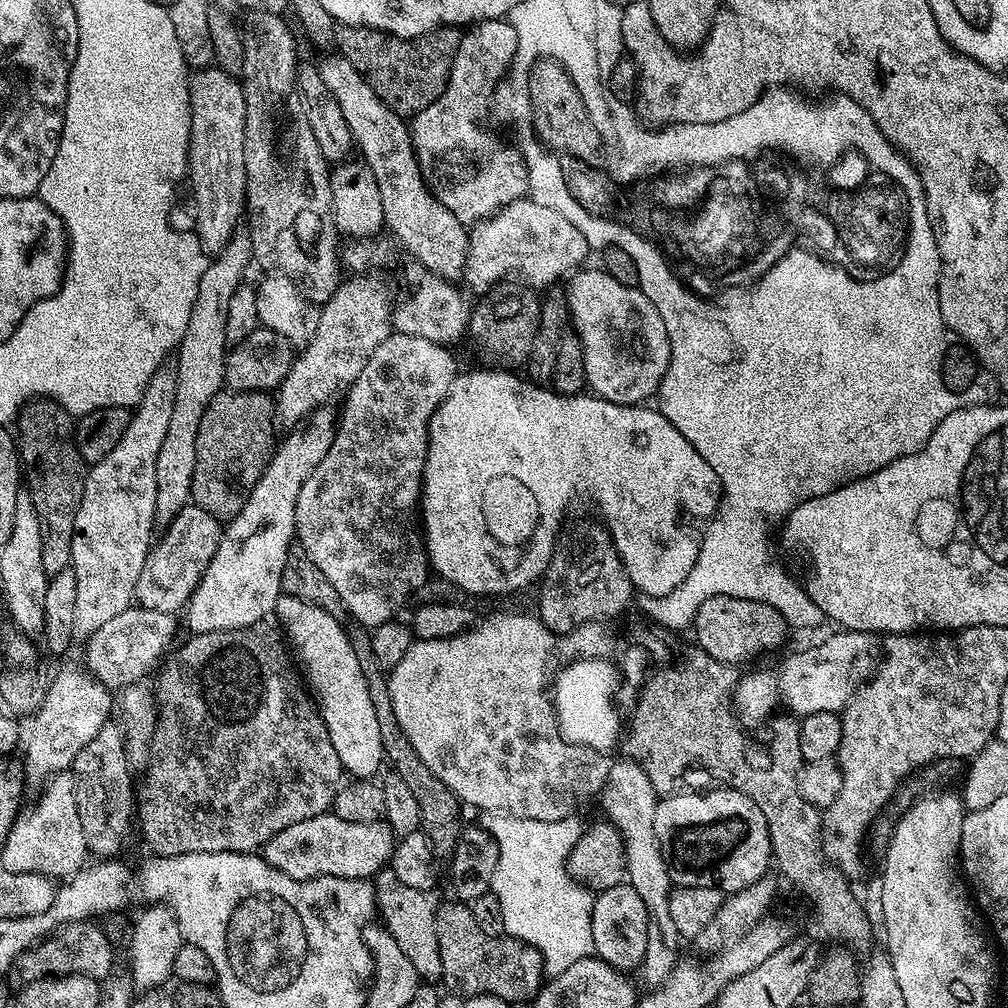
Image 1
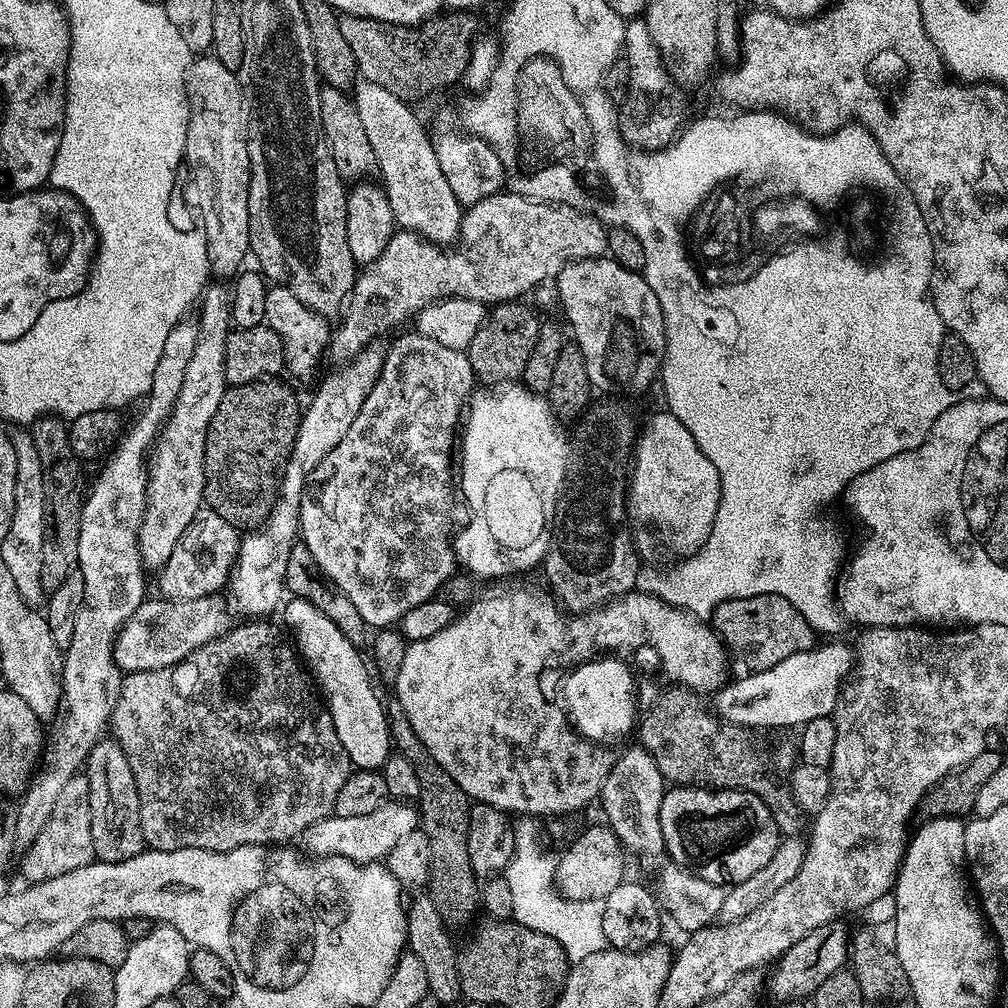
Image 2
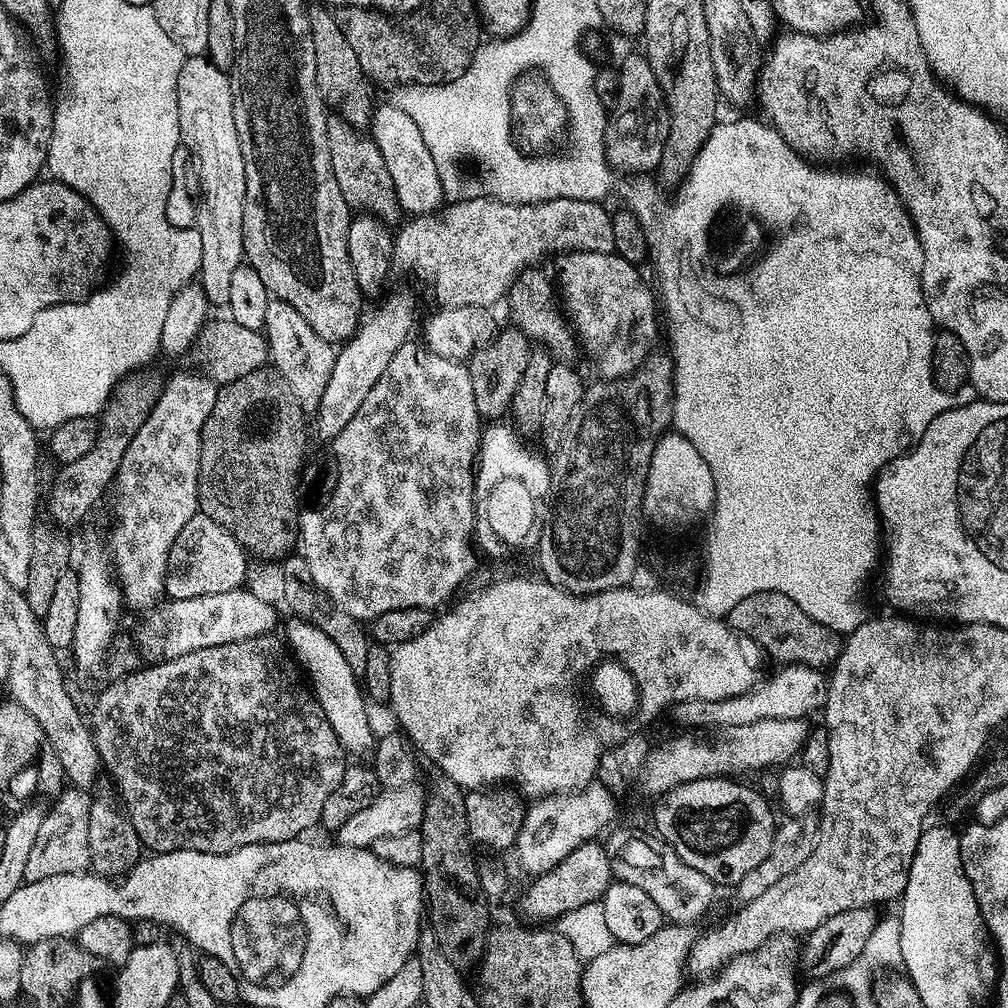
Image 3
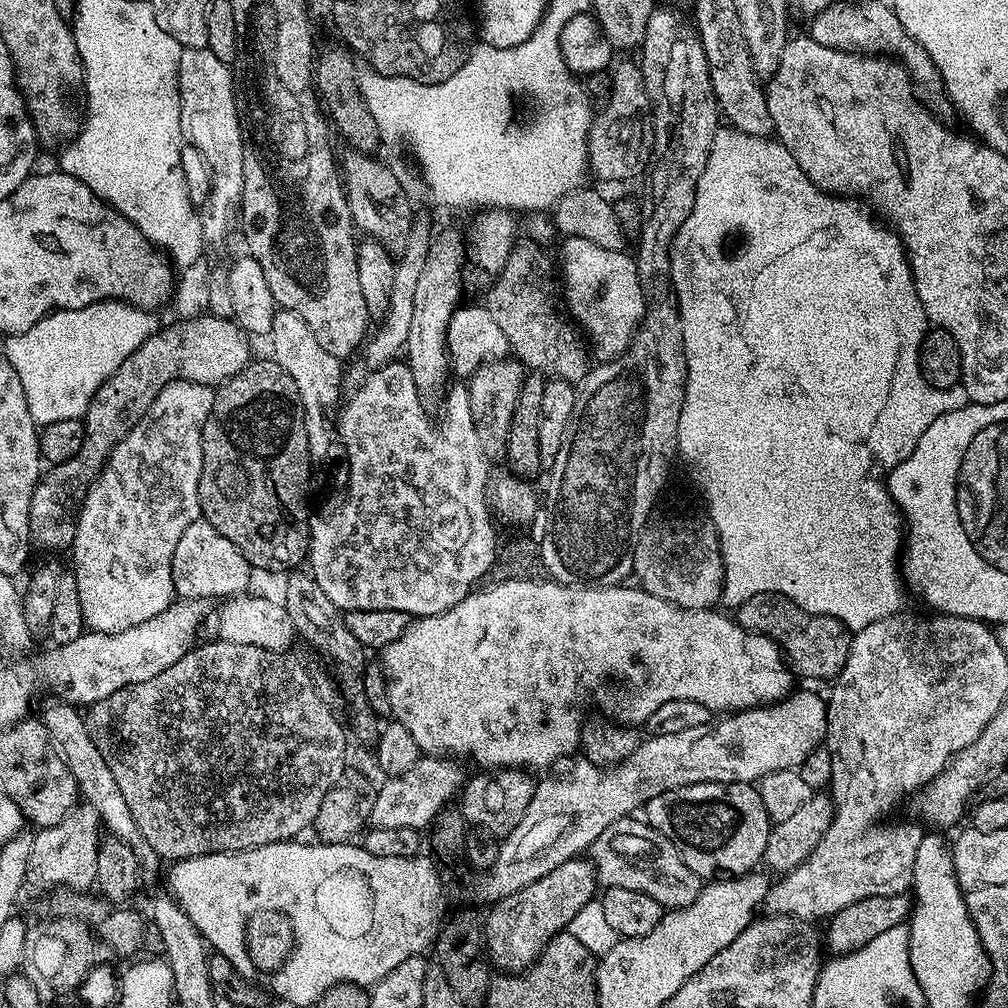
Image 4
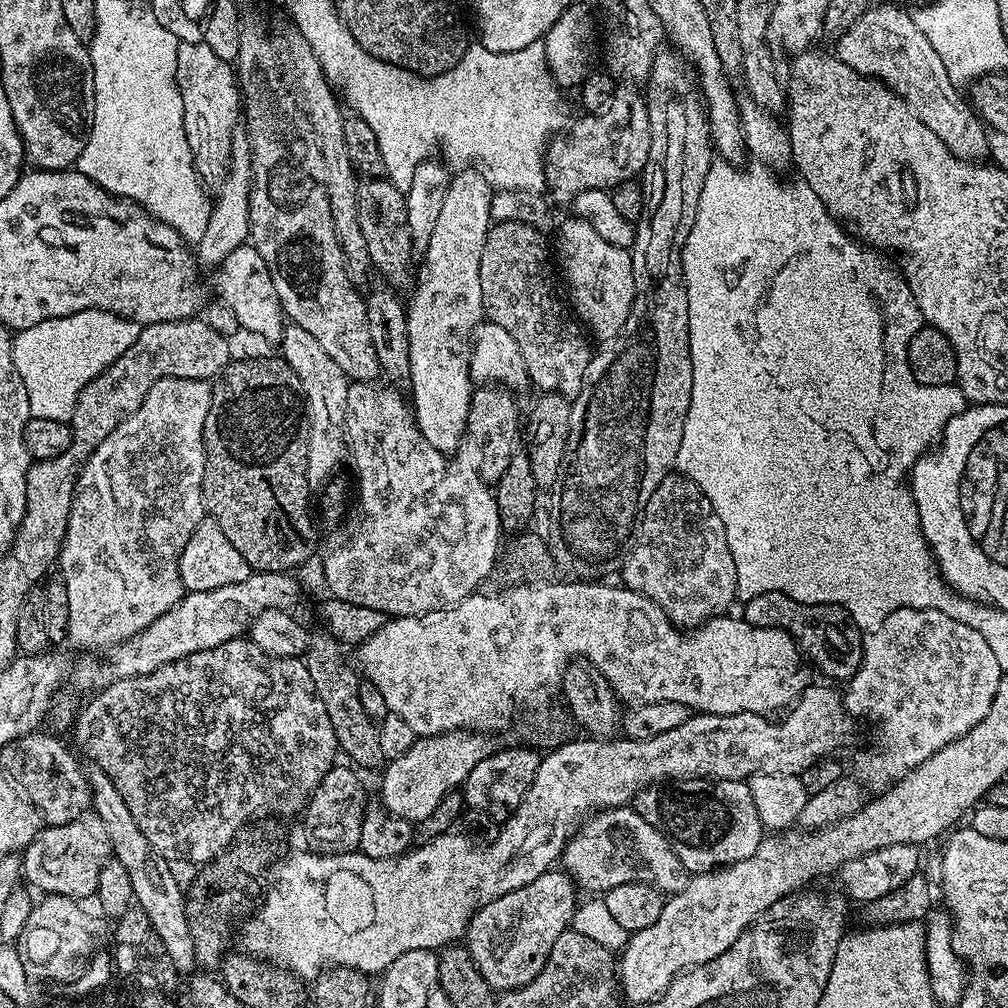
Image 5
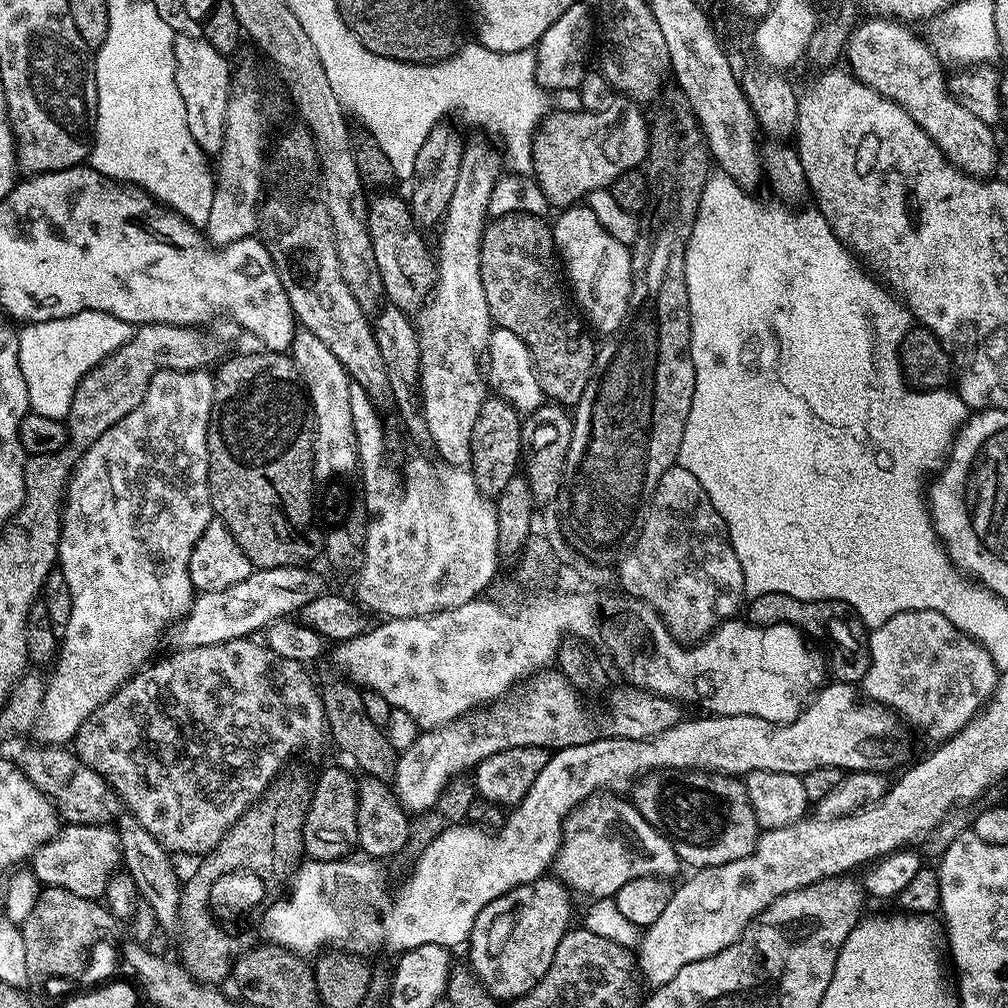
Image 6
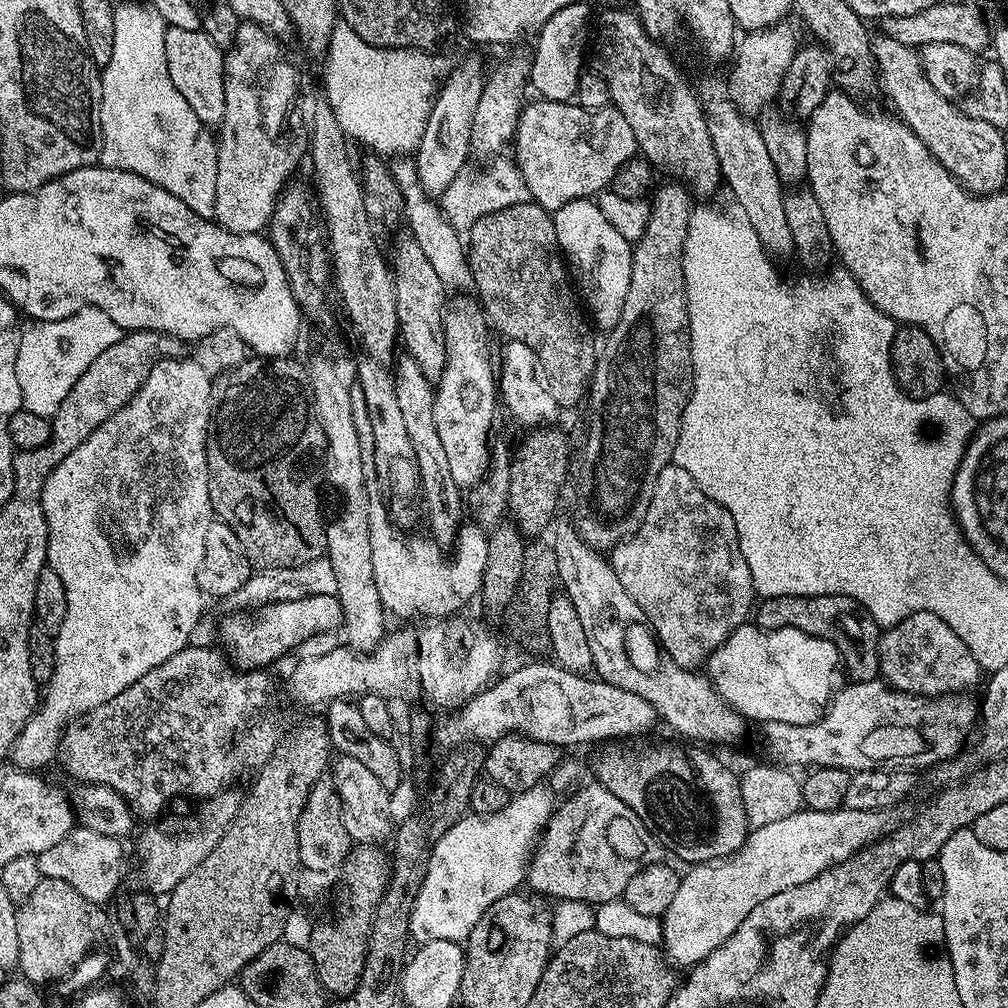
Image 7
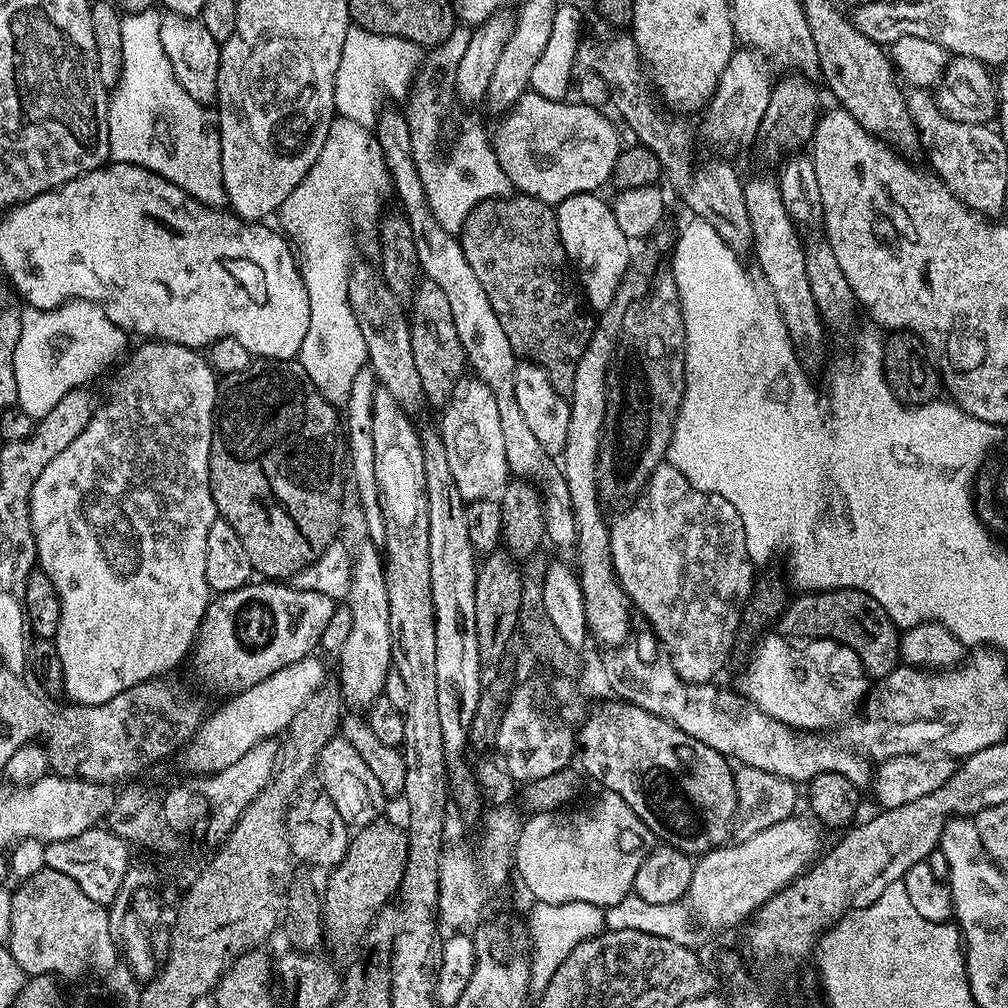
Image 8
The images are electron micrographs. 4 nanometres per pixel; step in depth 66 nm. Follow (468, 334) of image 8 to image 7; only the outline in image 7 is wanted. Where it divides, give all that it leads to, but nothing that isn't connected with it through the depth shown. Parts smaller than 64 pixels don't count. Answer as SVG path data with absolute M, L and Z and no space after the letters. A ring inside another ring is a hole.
M396 158L391 161L390 167L398 186L402 190L404 220L406 225L408 224L409 229L407 228L407 231L410 233L412 240L418 242L422 254L426 254L430 266L434 266L434 271L438 273L438 278L442 278L444 287L449 293L467 293L464 291L467 288L469 291L473 287L472 271L468 265L468 253L461 233L456 232L454 226L450 226L448 217L444 215L441 205L437 201L435 204L432 201L435 199L420 185L415 159Z

